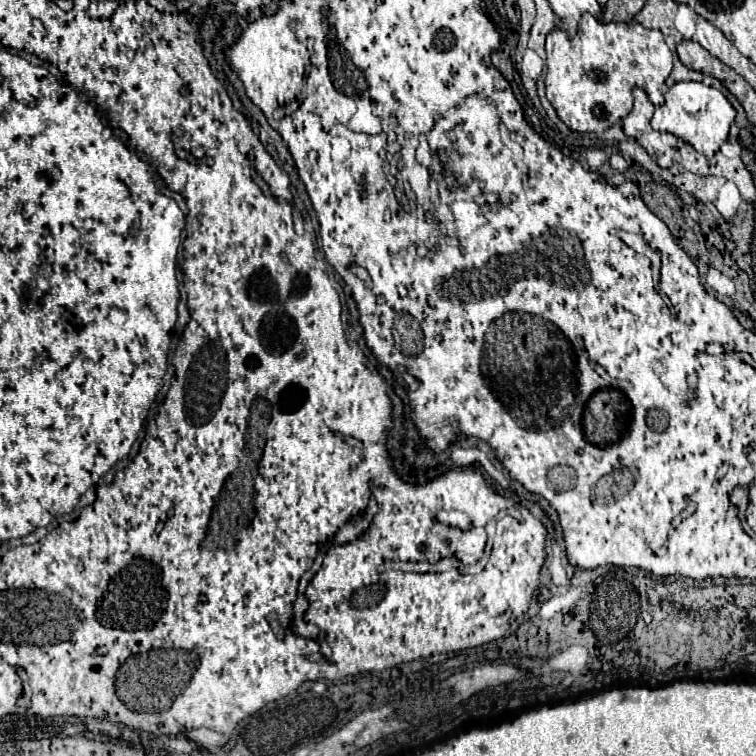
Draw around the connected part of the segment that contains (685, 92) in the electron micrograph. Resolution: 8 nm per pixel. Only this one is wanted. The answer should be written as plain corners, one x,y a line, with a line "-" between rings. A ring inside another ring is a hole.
677,82
665,92
665,104
655,108
651,126
659,132
669,132
681,138
683,142
691,144
697,152
711,158
727,140
735,114
735,108
719,90
705,86
703,82

